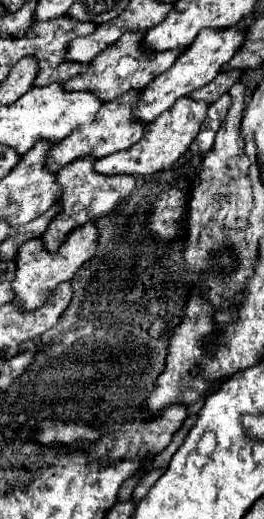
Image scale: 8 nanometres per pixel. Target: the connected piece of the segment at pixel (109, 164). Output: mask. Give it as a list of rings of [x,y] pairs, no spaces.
[[[182,96],[180,100],[176,100],[176,104],[160,114],[156,118],[156,122],[150,122],[146,128],[146,134],[140,142],[136,142],[134,146],[130,146],[128,150],[110,154],[100,158],[94,168],[100,174],[132,174],[132,176],[146,176],[146,174],[154,174],[160,170],[168,170],[172,168],[174,162],[178,162],[190,148],[190,144],[196,140],[200,128],[202,128],[202,120],[206,120],[206,112],[208,112],[208,102],[204,100],[192,100],[188,96]]]

